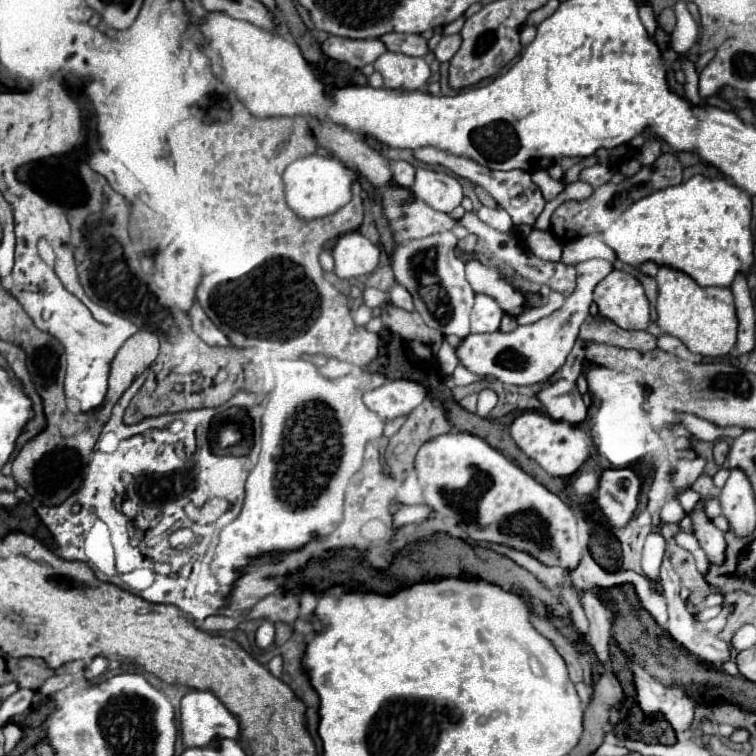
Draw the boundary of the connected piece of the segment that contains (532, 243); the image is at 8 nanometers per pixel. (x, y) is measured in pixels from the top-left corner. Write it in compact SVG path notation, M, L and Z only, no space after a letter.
M532 230L528 236L528 246L530 246L530 252L542 260L560 262L560 258L562 258L562 244L558 242L558 238L552 232Z

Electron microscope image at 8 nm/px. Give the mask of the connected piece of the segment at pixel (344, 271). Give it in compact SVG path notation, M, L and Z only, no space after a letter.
M348 232L340 236L334 246L336 276L360 278L372 274L380 264L380 252L380 244L370 242L360 232Z

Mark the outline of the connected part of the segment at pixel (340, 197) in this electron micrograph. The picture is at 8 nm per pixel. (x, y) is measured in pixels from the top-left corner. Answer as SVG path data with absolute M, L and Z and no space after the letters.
M308 156L292 162L284 170L284 186L286 186L286 202L288 206L304 220L314 220L326 214L336 212L350 200L350 182L356 180L356 172L348 168L338 158L326 156Z

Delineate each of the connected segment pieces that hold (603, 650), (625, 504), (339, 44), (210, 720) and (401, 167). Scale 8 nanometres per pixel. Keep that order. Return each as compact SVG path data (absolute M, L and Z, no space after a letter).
M586 592L582 594L582 604L590 622L590 630L588 630L588 644L592 646L592 652L598 660L598 664L606 664L608 662L608 648L610 648L610 640L612 640L612 616L608 612L608 608L598 600L596 592Z
M608 468L602 472L600 484L596 490L596 502L604 522L614 528L628 526L638 508L638 496L642 490L636 472L630 468Z
M328 36L322 42L322 52L332 60L346 62L354 68L364 68L366 64L372 64L380 54L384 54L386 46L376 40L352 40Z
M192 690L182 698L180 732L186 748L204 748L226 738L240 738L238 720L212 692L200 690Z
M404 160L400 162L392 162L392 174L394 174L394 180L404 186L404 188L412 188L414 184L414 174L416 174L416 168Z

